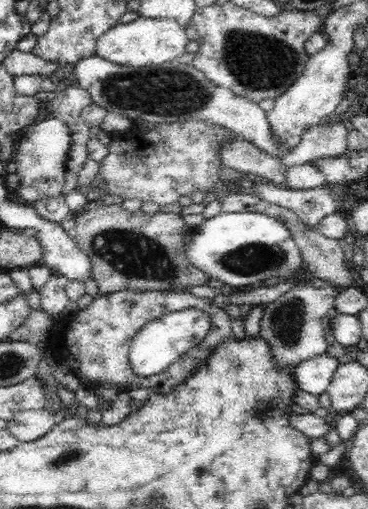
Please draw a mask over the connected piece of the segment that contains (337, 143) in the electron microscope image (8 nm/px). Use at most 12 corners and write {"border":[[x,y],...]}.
{"border":[[310,127],[281,161],[290,168],[344,156],[348,129]]}

